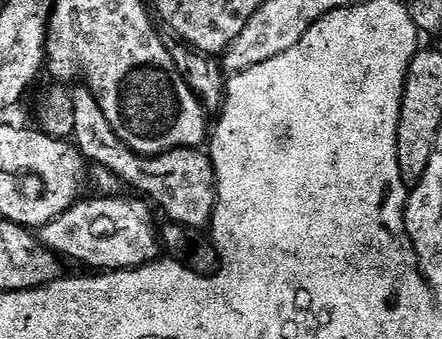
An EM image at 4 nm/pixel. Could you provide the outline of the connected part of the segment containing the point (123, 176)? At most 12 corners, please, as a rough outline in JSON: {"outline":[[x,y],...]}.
{"outline":[[88,86],[72,142],[164,218],[201,229],[217,206],[204,150],[137,155]]}

